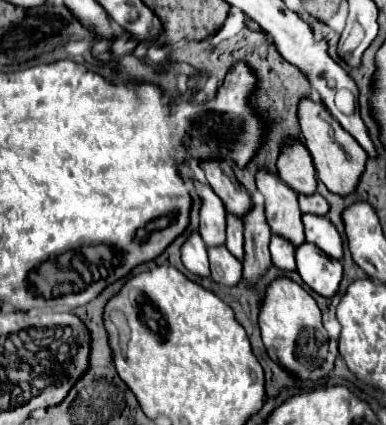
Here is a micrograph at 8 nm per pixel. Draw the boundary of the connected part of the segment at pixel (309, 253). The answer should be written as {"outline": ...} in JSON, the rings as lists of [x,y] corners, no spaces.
{"outline":[[[302,243],[296,247],[296,271],[302,281],[316,293],[332,297],[338,291],[342,279],[342,263],[322,255],[312,243]]]}

